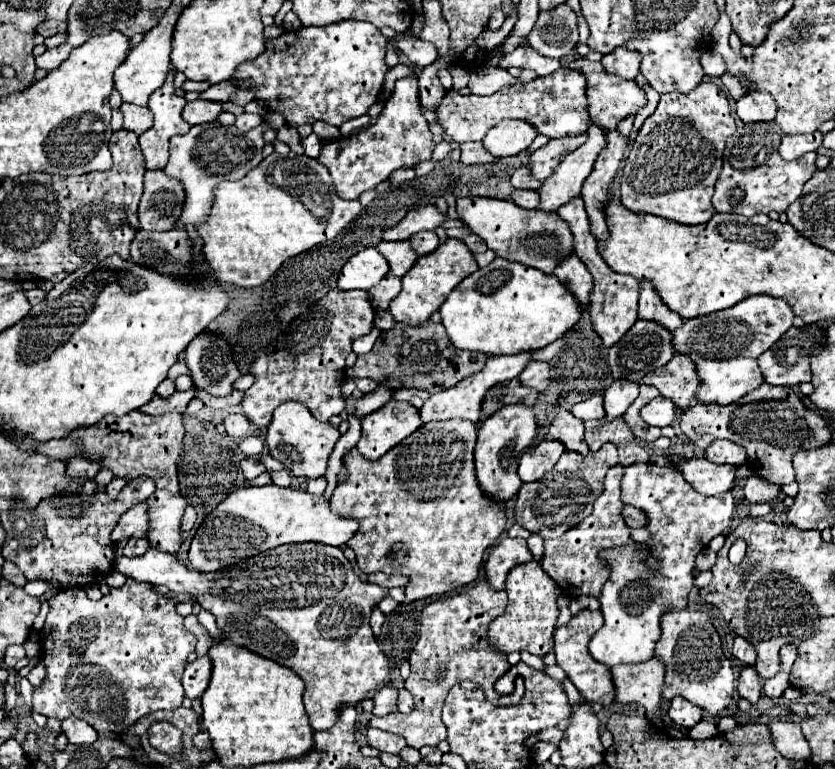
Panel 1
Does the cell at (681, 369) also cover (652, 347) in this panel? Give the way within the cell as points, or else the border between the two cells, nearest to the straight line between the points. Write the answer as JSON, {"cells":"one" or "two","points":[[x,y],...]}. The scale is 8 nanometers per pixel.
{"cells":"two","points":[[639,383],[646,374],[670,362],[675,353]]}

